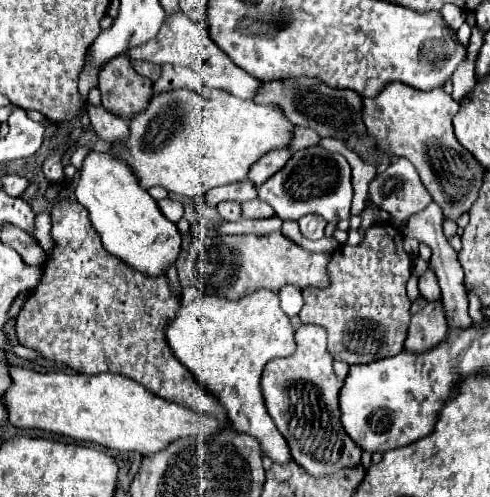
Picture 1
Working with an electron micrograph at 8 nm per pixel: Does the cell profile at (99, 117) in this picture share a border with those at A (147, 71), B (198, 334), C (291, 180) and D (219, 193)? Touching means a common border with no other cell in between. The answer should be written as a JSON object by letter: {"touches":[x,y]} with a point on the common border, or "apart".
{"A":"apart","B":"apart","C":"apart","D":"apart"}

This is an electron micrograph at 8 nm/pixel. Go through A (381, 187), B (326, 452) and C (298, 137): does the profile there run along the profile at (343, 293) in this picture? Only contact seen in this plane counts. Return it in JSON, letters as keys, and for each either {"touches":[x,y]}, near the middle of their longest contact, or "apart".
{"A":{"touches":[394,225]},"B":{"touches":[326,337]},"C":"apart"}

